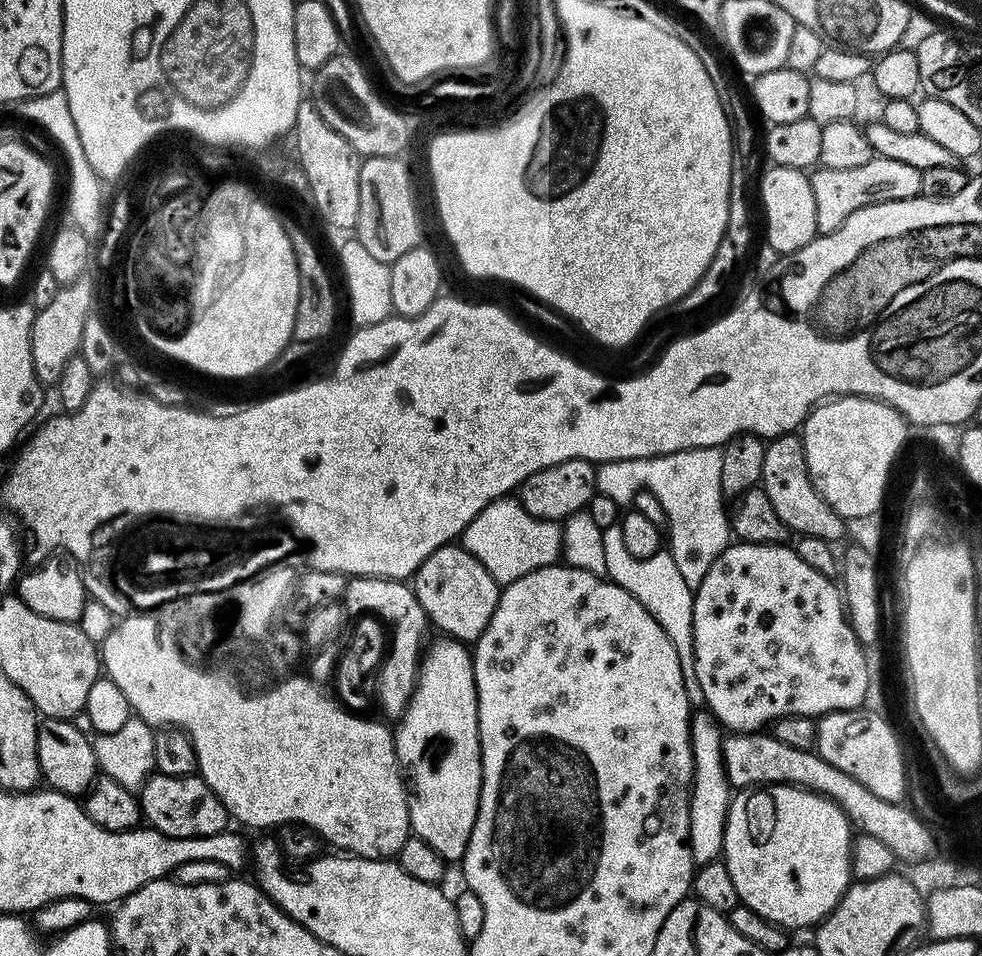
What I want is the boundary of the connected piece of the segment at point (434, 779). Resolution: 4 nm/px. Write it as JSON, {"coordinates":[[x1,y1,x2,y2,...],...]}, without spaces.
{"coordinates":[[439,638,427,645,420,662,420,675,416,678,416,689,408,697,406,707,399,717,400,725,394,728,394,739,396,742,396,760,400,763,400,771,404,777,406,791,408,794,408,826,411,835,418,840,425,840,432,849,445,861,459,861,463,857,466,846,470,842,470,834,474,830,474,822,480,805,480,783,482,782,482,762,480,761,480,735,478,734,476,718,476,679,472,669,472,652,469,651,461,641,451,638]]}

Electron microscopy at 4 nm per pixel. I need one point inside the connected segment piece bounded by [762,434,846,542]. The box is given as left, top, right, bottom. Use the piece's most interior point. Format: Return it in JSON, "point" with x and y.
{"point":[786,481]}

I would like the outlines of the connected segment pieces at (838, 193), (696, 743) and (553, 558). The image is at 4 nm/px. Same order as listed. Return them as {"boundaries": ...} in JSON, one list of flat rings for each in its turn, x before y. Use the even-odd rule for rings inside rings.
{"boundaries":[[[873,155,870,162,862,166,853,166,851,170,830,170,817,167,808,176,810,191,814,194,814,215,818,217,817,233,821,236,830,234,854,214,854,210,862,210,871,204,894,202,895,200,912,200,920,195,922,178,914,166,906,166,906,162,894,162,894,158]],[[700,710,691,717,692,730,692,786,690,789,690,834,688,846,697,865,708,864,724,851,724,823,728,817,730,785,724,776,720,755,722,728,707,711]],[[516,498,490,502,490,506,466,526,462,537,465,551,476,558,501,586,557,563,562,556,563,543,564,533,557,521,534,518]]]}

